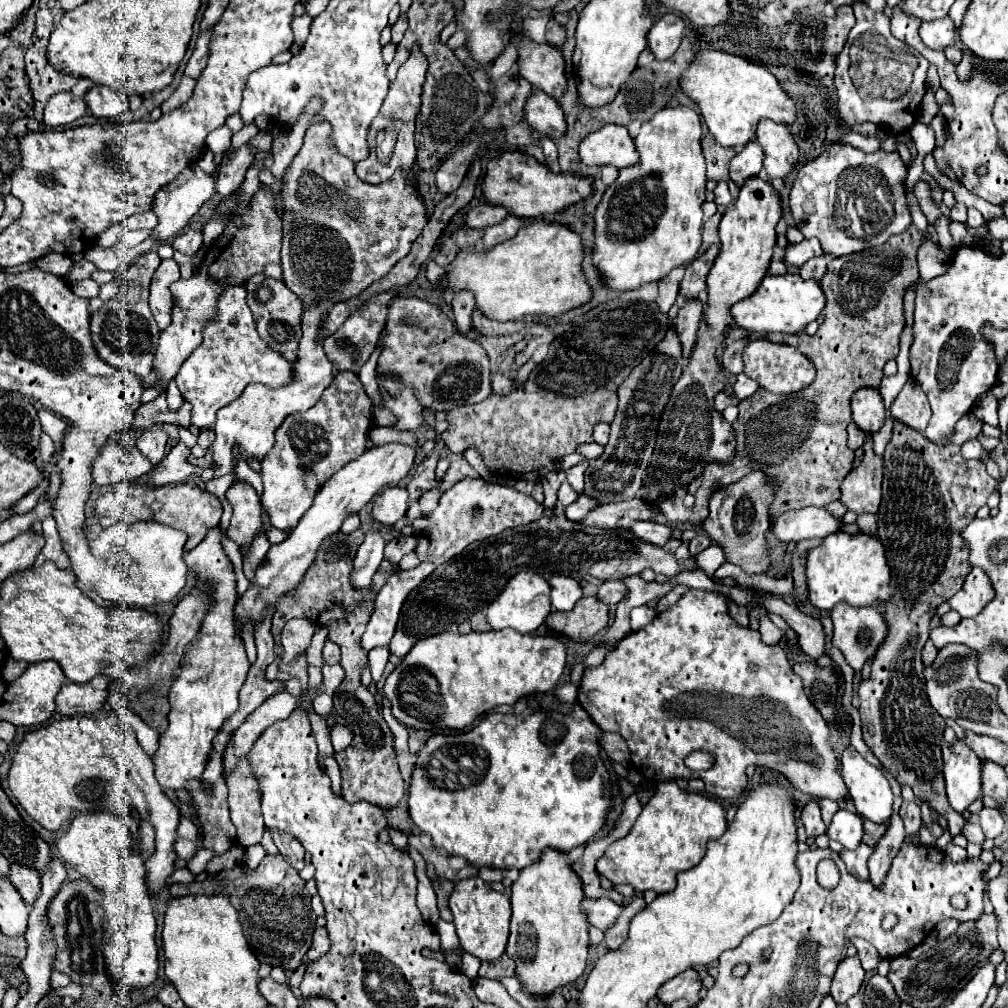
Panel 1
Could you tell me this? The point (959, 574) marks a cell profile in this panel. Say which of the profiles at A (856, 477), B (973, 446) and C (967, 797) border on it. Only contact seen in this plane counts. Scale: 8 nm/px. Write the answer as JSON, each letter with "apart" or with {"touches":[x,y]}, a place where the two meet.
{"A":{"touches":[881,484]},"B":{"touches":[964,457]},"C":{"touches":[944,784]}}

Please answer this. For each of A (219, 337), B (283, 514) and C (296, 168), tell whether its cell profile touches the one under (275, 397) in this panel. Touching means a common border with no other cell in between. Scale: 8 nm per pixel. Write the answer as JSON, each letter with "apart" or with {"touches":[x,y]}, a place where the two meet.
{"A":{"touches":[252,383]},"B":{"touches":[294,413]},"C":{"touches":[317,302]}}

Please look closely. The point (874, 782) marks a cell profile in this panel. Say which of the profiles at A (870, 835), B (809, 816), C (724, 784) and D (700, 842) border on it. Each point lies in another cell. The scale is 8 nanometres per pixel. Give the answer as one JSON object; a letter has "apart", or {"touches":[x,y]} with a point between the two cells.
{"A":{"touches":[871,819]},"B":"apart","C":{"touches":[843,780]},"D":"apart"}

